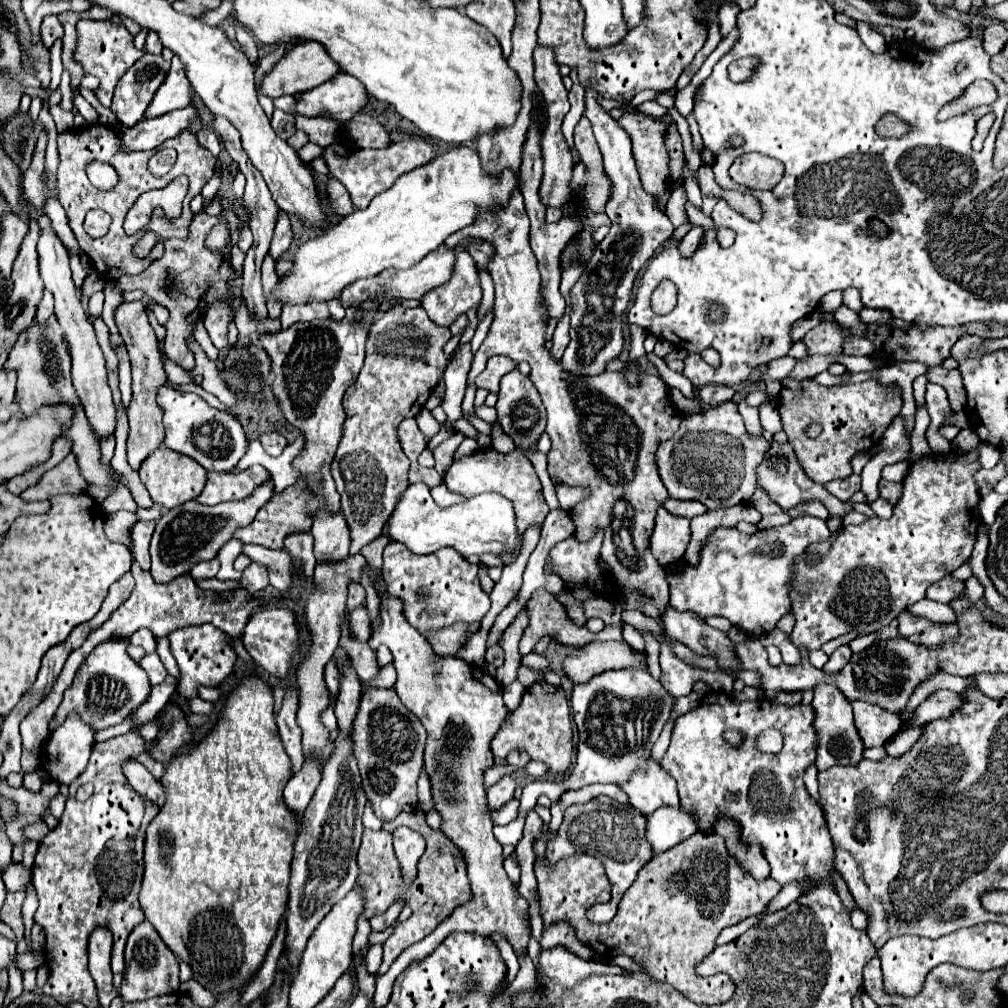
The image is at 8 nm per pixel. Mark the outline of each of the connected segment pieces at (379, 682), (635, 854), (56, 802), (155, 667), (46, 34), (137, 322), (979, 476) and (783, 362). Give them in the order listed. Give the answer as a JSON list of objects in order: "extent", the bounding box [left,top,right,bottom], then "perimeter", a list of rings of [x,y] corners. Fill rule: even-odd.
[{"extent":[361,664,396,695],"perimeter":[[[389,664],[381,669],[380,676],[377,676],[369,682],[362,682],[361,695],[363,695],[369,687],[392,688],[396,682],[396,678],[396,670],[392,664]]]},{"extent":[545,796,653,922],"perimeter":[[[597,796],[595,800],[587,804],[573,804],[565,808],[559,836],[547,844],[545,854],[551,864],[575,852],[581,852],[581,854],[587,852],[603,860],[605,872],[613,886],[613,894],[607,904],[595,904],[587,910],[587,918],[591,922],[609,922],[615,916],[619,900],[623,898],[625,890],[633,884],[639,870],[653,858],[651,844],[647,844],[647,838],[645,838],[645,828],[647,828],[647,816],[643,816],[641,812],[635,812],[631,806],[619,804],[615,798],[609,798],[609,796]]]},{"extent":[49,794,67,818],"perimeter":[[[57,794],[57,796],[53,796],[53,798],[49,800],[49,810],[51,810],[51,814],[53,814],[55,818],[59,818],[59,816],[63,814],[65,802],[67,802],[67,798],[65,798],[63,794]]]},{"extent":[139,652,167,686],"perimeter":[[[153,652],[153,654],[145,654],[145,656],[139,660],[139,666],[147,672],[147,676],[149,676],[149,680],[151,680],[153,686],[161,684],[161,682],[165,680],[165,676],[167,676],[165,666],[163,666],[163,662],[159,660],[159,656],[157,656],[155,652]]]},{"extent":[41,16,63,48],"perimeter":[[[45,16],[45,18],[43,18],[41,32],[43,32],[43,44],[45,44],[47,48],[51,48],[51,46],[55,44],[55,40],[63,36],[63,26],[59,24],[57,16]]]},{"extent":[115,302,167,470],"perimeter":[[[123,302],[115,312],[115,320],[117,320],[119,334],[125,340],[125,346],[127,346],[129,358],[131,358],[132,399],[131,406],[127,410],[127,418],[129,418],[127,456],[129,456],[131,468],[139,470],[139,466],[145,462],[145,458],[163,444],[163,436],[165,436],[165,432],[163,432],[163,410],[159,410],[155,388],[161,388],[165,384],[167,374],[163,370],[157,336],[155,336],[151,324],[147,322],[143,302]]]},{"extent":[973,462,1007,494],"perimeter":[[[1001,462],[997,468],[993,468],[993,470],[983,470],[983,468],[979,468],[979,470],[975,470],[975,474],[973,474],[973,478],[975,478],[975,484],[977,484],[977,488],[979,488],[979,494],[989,494],[989,492],[993,492],[993,488],[995,488],[995,484],[1005,476],[1005,472],[1007,472],[1007,466]]]},{"extent":[767,356,795,380],"perimeter":[[[783,356],[783,358],[779,358],[779,360],[773,360],[771,364],[769,364],[769,372],[767,372],[767,376],[769,378],[777,378],[777,380],[783,380],[791,370],[793,370],[793,366],[795,366],[795,358],[789,358],[789,356]]]}]

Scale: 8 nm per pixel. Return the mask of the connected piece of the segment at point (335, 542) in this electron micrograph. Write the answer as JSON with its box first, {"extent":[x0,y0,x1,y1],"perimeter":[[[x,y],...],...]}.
{"extent":[311,512,349,562],"perimeter":[[[319,512],[313,522],[311,534],[315,538],[313,552],[317,562],[341,562],[347,558],[349,528],[343,518],[343,512]]]}

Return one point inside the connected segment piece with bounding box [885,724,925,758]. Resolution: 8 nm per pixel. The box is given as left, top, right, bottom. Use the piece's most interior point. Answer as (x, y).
(903, 742)

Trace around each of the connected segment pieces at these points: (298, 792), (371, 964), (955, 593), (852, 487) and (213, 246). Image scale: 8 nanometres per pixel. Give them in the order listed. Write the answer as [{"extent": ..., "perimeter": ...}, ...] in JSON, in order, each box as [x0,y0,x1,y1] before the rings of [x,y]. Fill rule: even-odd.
[{"extent":[283,760,321,818],"perimeter":[[[307,760],[303,768],[287,782],[283,790],[283,798],[287,808],[295,814],[295,818],[303,818],[305,808],[309,806],[313,792],[321,780],[321,766],[315,764],[315,760]]]},{"extent":[365,944,383,976],"perimeter":[[[375,944],[375,946],[369,948],[369,952],[367,952],[367,956],[365,956],[367,972],[369,972],[371,976],[375,976],[377,970],[379,970],[379,966],[381,966],[381,954],[383,954],[383,952],[381,952],[381,946]]]},{"extent":[927,574,965,604],"perimeter":[[[947,574],[943,580],[931,584],[929,590],[927,590],[929,600],[943,602],[943,604],[949,604],[951,600],[963,598],[963,594],[965,594],[965,582],[953,578],[951,574]]]},{"extent":[825,474,861,502],"perimeter":[[[853,474],[853,476],[843,478],[843,480],[833,480],[833,482],[825,484],[825,486],[827,486],[827,490],[829,490],[831,494],[835,494],[839,500],[847,502],[847,500],[851,500],[851,496],[853,496],[855,492],[861,490],[861,478],[859,478],[859,474]]]},{"extent":[205,224,229,252],"perimeter":[[[217,224],[217,226],[209,232],[205,244],[207,244],[207,248],[209,248],[211,252],[221,252],[221,250],[229,244],[229,230],[227,230],[223,224]]]}]

